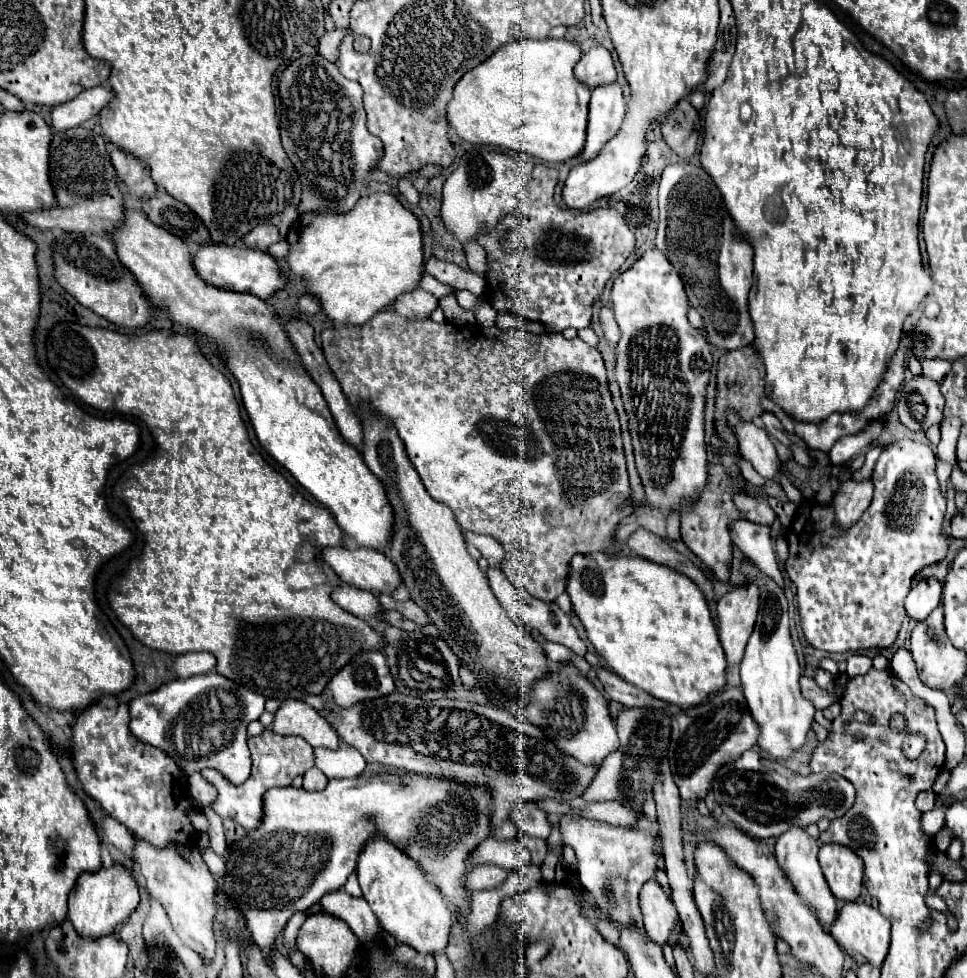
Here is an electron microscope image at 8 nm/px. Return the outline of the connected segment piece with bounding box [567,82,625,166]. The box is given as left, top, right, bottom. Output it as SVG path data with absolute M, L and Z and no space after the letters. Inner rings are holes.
M613 82L593 88L589 102L589 132L587 132L585 150L581 152L581 156L569 160L567 164L573 166L577 162L585 162L597 156L603 144L617 134L623 118L625 118L625 98L621 86Z

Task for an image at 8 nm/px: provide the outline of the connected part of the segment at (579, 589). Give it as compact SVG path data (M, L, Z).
M577 554L571 560L571 576L567 580L567 594L573 602L575 614L583 622L597 654L629 684L647 694L665 700L677 708L695 708L709 700L709 696L723 690L727 678L727 662L707 600L703 592L687 576L649 564L639 556L609 556L609 554Z

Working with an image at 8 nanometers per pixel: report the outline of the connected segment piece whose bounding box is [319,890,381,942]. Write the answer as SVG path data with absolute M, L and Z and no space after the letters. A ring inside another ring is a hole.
M337 890L337 892L325 894L319 906L323 912L345 920L361 942L375 940L381 932L381 926L365 898L353 898L345 890Z

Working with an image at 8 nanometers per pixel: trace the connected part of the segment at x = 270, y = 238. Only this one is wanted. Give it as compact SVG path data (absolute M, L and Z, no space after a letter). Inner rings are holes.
M261 224L261 226L257 226L253 232L249 232L247 236L245 236L245 244L249 246L249 248L255 248L255 250L267 250L271 244L275 244L275 242L279 242L279 240L283 240L283 236L279 234L279 230L275 228L275 226L271 226L271 224Z

